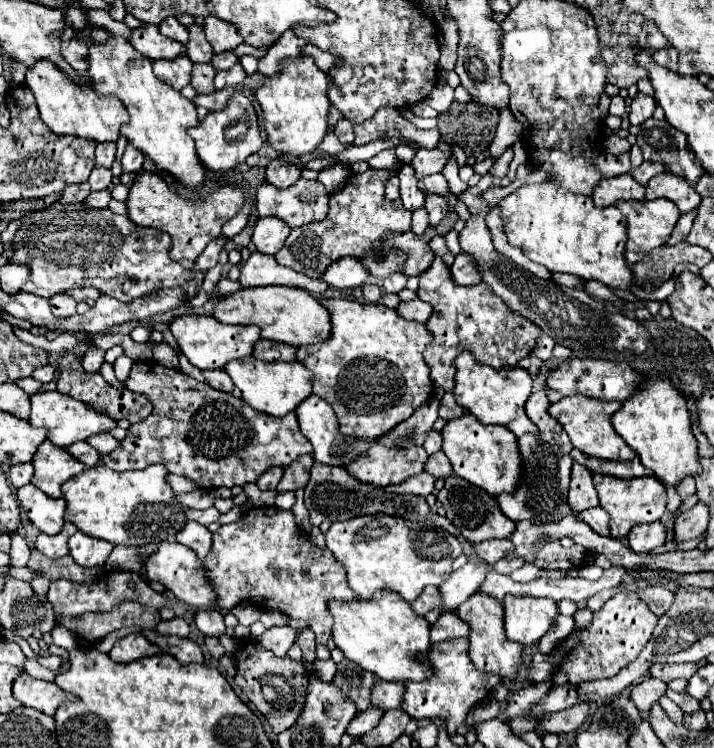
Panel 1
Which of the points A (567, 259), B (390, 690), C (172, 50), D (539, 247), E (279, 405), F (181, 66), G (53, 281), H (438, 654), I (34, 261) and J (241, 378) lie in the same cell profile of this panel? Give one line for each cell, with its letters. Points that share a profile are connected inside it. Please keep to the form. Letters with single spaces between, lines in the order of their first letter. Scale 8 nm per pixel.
A D
B
C
E J
F
G I
H

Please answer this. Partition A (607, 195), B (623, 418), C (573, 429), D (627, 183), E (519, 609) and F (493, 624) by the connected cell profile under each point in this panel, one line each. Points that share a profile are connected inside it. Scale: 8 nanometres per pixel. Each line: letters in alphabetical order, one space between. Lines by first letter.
A D
B
C
E
F

